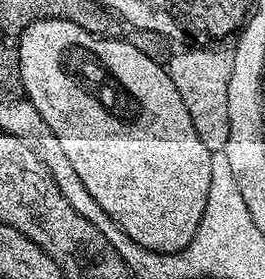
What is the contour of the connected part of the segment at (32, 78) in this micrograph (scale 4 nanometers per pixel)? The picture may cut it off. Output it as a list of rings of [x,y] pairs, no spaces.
[[[36,19],[22,33],[20,38],[20,72],[22,73],[22,85],[27,102],[38,109],[44,124],[50,129],[54,137],[58,137],[58,145],[66,152],[66,158],[70,161],[74,173],[82,185],[86,185],[86,193],[102,205],[102,209],[114,222],[126,233],[126,237],[138,241],[145,249],[158,253],[174,253],[186,249],[198,233],[198,221],[202,221],[202,213],[206,209],[206,196],[210,193],[210,161],[212,152],[202,145],[198,133],[194,133],[194,121],[190,121],[190,113],[186,113],[186,105],[182,105],[182,97],[178,97],[178,89],[174,89],[174,81],[170,81],[167,70],[160,67],[144,51],[139,51],[132,43],[123,43],[123,38],[105,39],[99,35],[86,33],[78,25],[74,25],[65,19]]]

